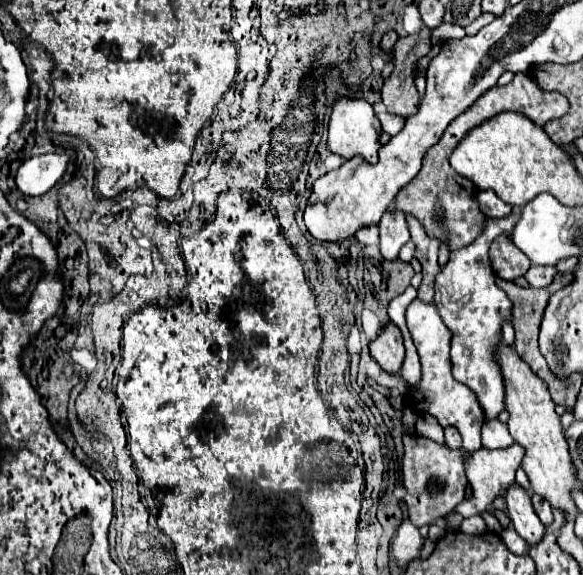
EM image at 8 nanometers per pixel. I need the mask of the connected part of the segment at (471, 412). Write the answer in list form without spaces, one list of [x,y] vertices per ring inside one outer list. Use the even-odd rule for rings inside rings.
[[[414,300],[408,310],[406,310],[406,324],[408,324],[408,330],[412,334],[412,340],[414,340],[414,346],[418,350],[418,356],[420,356],[420,362],[422,362],[422,380],[418,384],[418,390],[414,392],[422,392],[422,398],[418,400],[420,404],[420,410],[422,412],[428,412],[428,414],[434,414],[436,420],[442,424],[442,426],[456,426],[464,438],[464,450],[466,452],[476,452],[482,448],[480,444],[480,428],[484,424],[484,412],[480,410],[480,402],[476,398],[476,394],[472,394],[472,390],[468,390],[468,386],[456,382],[452,378],[452,364],[450,364],[450,340],[452,340],[452,332],[444,326],[438,310],[434,304],[424,304],[420,300]]]

